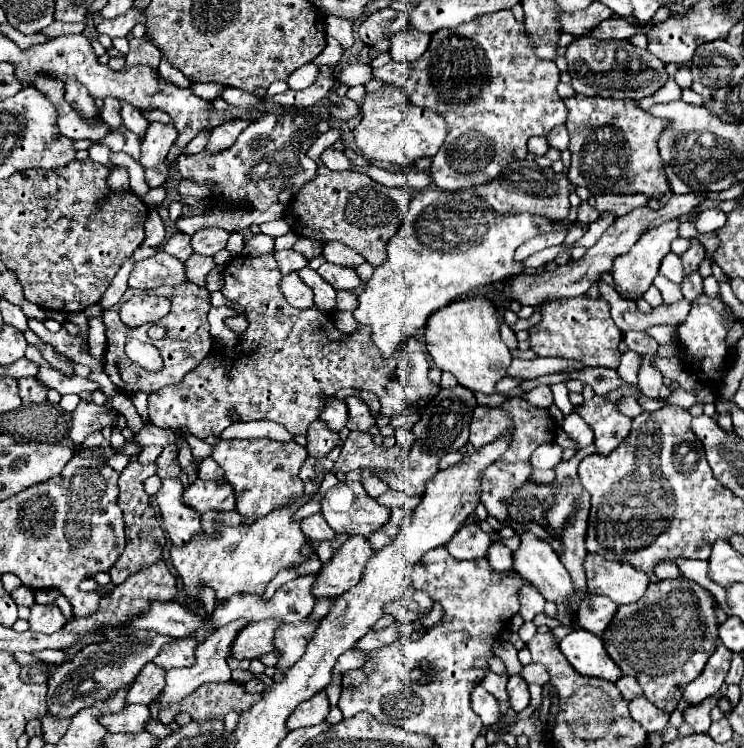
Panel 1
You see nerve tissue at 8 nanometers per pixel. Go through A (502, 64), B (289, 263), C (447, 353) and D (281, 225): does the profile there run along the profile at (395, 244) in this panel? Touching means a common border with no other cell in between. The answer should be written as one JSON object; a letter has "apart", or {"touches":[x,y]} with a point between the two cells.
{"A":{"touches":[452,190]},"B":"apart","C":{"touches":[447,304]},"D":"apart"}

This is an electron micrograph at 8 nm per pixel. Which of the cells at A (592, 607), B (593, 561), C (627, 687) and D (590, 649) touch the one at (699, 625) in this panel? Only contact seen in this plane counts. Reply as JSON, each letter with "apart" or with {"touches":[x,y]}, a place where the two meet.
{"A":{"touches":[610,621]},"B":{"touches":[638,599]},"C":{"touches":[637,681]},"D":{"touches":[610,657]}}

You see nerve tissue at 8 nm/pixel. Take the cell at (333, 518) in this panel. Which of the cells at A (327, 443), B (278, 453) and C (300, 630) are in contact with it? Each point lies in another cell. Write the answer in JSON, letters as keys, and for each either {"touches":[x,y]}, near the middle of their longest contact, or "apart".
{"A":"apart","B":"apart","C":"apart"}

